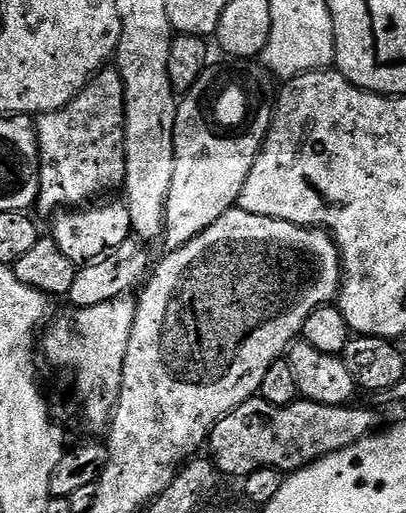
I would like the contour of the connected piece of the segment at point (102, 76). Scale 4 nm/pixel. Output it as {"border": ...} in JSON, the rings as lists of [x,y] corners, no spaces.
{"border":[[[104,67],[64,108],[42,113],[35,120],[35,139],[39,146],[38,211],[55,214],[62,208],[75,210],[90,205],[98,192],[118,189],[127,173],[123,149],[127,142],[125,86],[118,71]]]}

